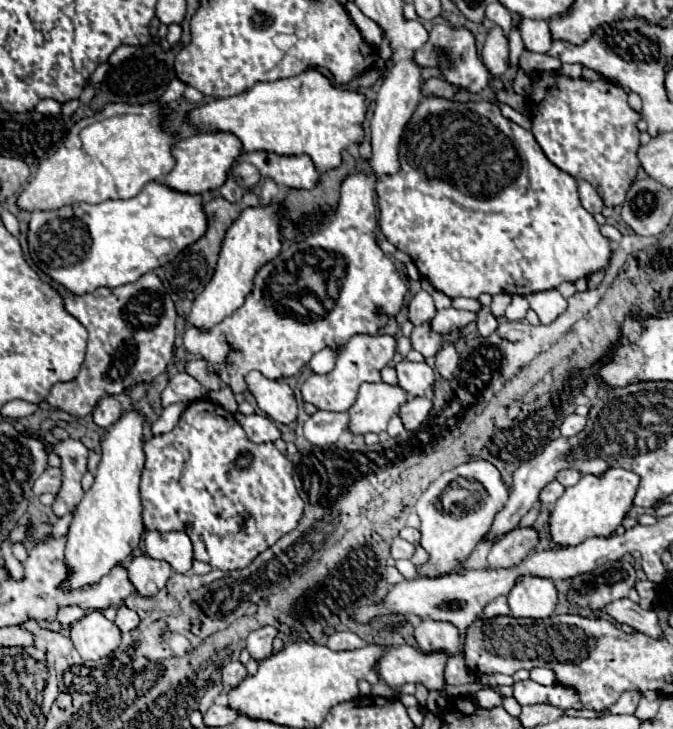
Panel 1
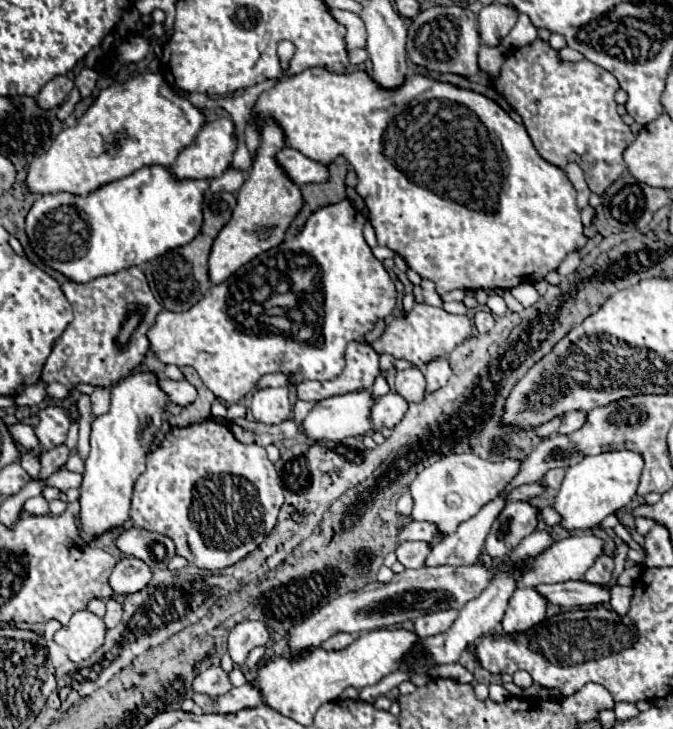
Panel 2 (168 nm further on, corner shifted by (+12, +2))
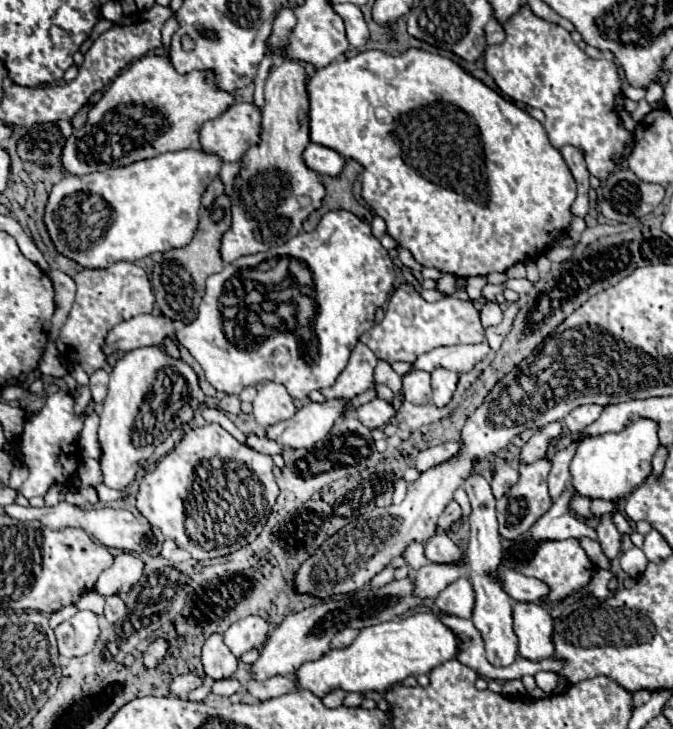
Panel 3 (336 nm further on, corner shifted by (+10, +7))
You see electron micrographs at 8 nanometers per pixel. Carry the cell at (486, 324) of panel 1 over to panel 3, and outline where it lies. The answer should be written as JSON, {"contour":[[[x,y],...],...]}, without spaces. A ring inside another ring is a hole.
{"contour":[[[486,301],[480,309],[480,317],[482,317],[482,325],[484,327],[492,327],[498,325],[502,321],[502,309],[498,307],[498,303],[494,301]]]}

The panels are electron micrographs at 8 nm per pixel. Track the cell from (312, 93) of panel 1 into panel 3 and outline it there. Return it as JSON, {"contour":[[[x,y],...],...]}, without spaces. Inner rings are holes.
{"contour":[[[414,47],[400,55],[388,55],[384,51],[364,51],[350,59],[332,61],[328,67],[316,71],[308,83],[308,95],[312,101],[310,139],[314,143],[336,149],[344,157],[356,159],[364,167],[362,173],[364,201],[380,217],[384,217],[388,233],[398,241],[398,245],[406,247],[414,255],[414,259],[424,267],[436,267],[444,273],[452,273],[458,277],[488,275],[492,271],[504,273],[510,265],[536,257],[536,251],[542,253],[544,247],[550,247],[560,233],[568,231],[568,223],[572,219],[570,205],[576,199],[576,183],[560,151],[550,145],[544,127],[534,117],[530,117],[524,109],[516,107],[512,101],[504,99],[500,93],[484,85],[480,79],[472,77],[456,61]]]}

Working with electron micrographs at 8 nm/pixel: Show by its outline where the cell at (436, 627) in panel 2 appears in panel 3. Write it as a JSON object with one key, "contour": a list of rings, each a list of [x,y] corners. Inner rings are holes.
{"contour":[[[460,577],[454,583],[450,583],[444,591],[438,593],[438,597],[434,601],[434,609],[442,611],[442,613],[450,613],[450,615],[470,619],[472,609],[474,609],[472,583],[466,577]]]}

